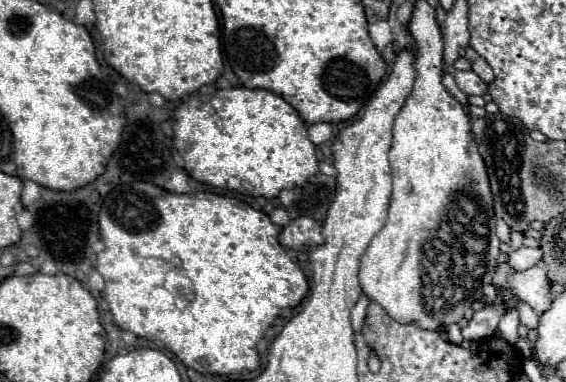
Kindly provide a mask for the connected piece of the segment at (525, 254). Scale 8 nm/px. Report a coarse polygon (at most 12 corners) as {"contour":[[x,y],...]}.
{"contour":[[518,248],[510,252],[508,264],[526,270],[540,262],[540,248]]}

